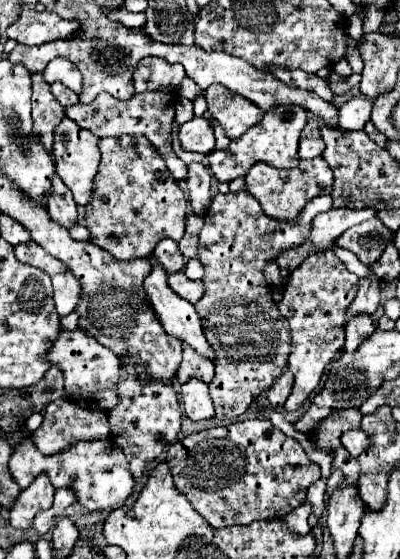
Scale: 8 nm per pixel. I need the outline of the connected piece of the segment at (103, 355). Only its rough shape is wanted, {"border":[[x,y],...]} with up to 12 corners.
{"border":[[84,328],[64,330],[46,360],[64,396],[116,386],[118,356]]}

